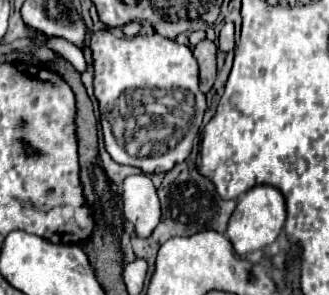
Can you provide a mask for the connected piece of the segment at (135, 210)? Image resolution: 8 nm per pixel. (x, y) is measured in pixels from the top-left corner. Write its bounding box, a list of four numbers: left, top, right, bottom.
[123,176,161,238]

